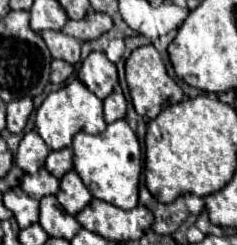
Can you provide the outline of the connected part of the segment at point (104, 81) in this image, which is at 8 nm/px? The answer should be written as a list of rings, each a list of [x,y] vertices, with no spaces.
[[[90,53],[86,57],[86,61],[82,63],[80,71],[78,71],[78,79],[98,97],[98,99],[106,99],[114,85],[118,83],[118,73],[116,73],[116,65],[108,61],[108,57],[104,53]]]

